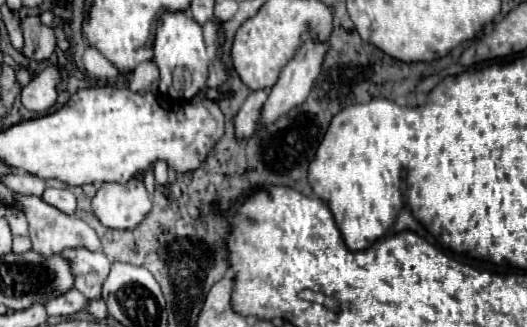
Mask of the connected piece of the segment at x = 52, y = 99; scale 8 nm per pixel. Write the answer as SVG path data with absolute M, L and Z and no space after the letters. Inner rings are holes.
M57 66L43 68L21 92L21 102L27 110L33 112L47 112L55 106L59 98L59 86L63 82L61 70Z

